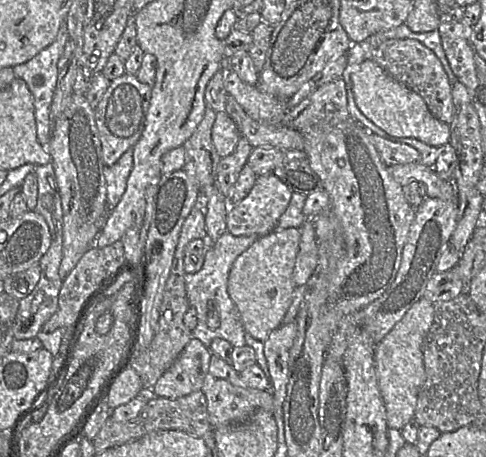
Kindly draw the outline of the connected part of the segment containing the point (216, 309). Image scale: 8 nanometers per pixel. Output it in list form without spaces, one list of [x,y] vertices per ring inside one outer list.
[[[226,232],[220,236],[216,243],[209,248],[206,253],[203,267],[196,273],[186,273],[187,296],[190,307],[193,307],[197,315],[197,325],[192,329],[192,338],[199,339],[205,346],[209,346],[215,338],[222,338],[228,341],[232,347],[243,347],[246,345],[246,331],[241,323],[238,311],[227,291],[227,282],[230,269],[236,258],[247,250],[259,238],[255,235],[250,236],[234,236]]]

